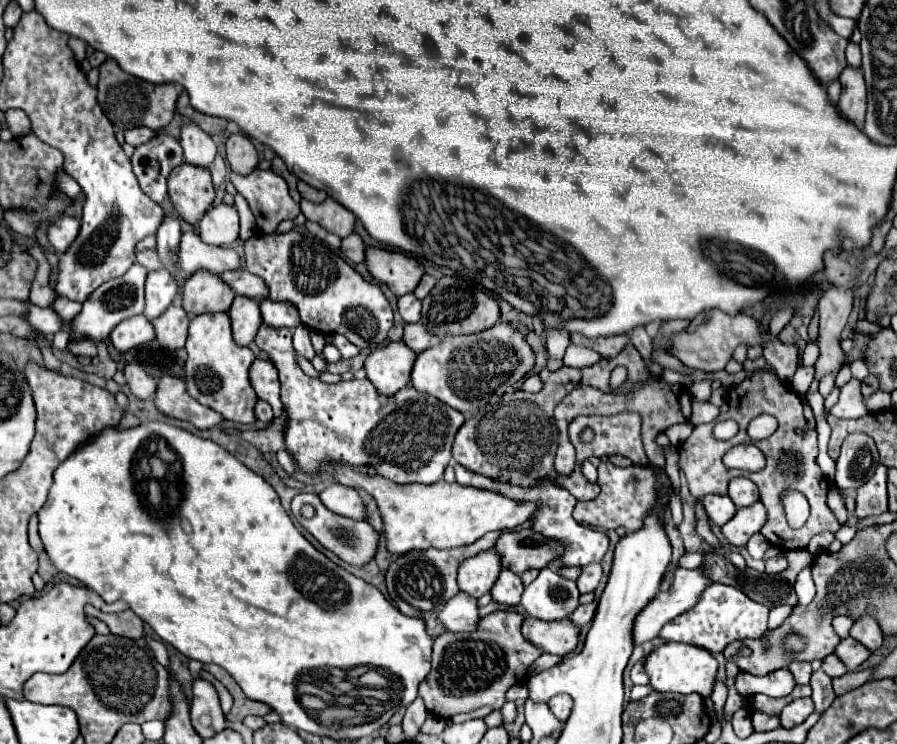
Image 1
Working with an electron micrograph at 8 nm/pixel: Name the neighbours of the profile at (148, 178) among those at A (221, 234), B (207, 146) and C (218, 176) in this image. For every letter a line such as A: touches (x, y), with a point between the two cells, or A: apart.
A: apart
B: touches (182, 151)
C: apart

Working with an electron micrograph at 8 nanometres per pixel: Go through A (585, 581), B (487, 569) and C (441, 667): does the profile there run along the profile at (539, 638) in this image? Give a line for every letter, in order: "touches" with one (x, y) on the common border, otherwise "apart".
A: apart
B: apart
C: touches (528, 639)

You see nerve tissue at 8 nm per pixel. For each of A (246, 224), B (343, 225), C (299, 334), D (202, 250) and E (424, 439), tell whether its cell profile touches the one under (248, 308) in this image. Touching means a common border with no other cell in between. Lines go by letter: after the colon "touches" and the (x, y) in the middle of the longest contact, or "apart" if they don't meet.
A: apart
B: apart
C: apart
D: apart
E: touches (257, 332)

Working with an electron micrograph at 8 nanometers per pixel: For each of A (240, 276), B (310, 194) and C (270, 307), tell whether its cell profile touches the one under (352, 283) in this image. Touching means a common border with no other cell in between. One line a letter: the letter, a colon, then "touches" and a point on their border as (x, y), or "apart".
A: touches (260, 278)
B: apart
C: touches (288, 302)

